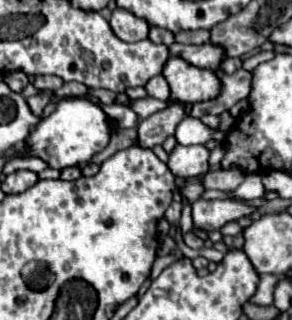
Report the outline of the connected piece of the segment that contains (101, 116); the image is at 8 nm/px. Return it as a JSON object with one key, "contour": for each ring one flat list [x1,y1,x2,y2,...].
{"contour":[[63,98,57,102,55,110,41,118,29,136,25,138,27,156,37,156,47,162,49,168,63,170,67,166,79,166,89,162,97,152,101,152,111,138,111,120,103,108,87,98]]}

